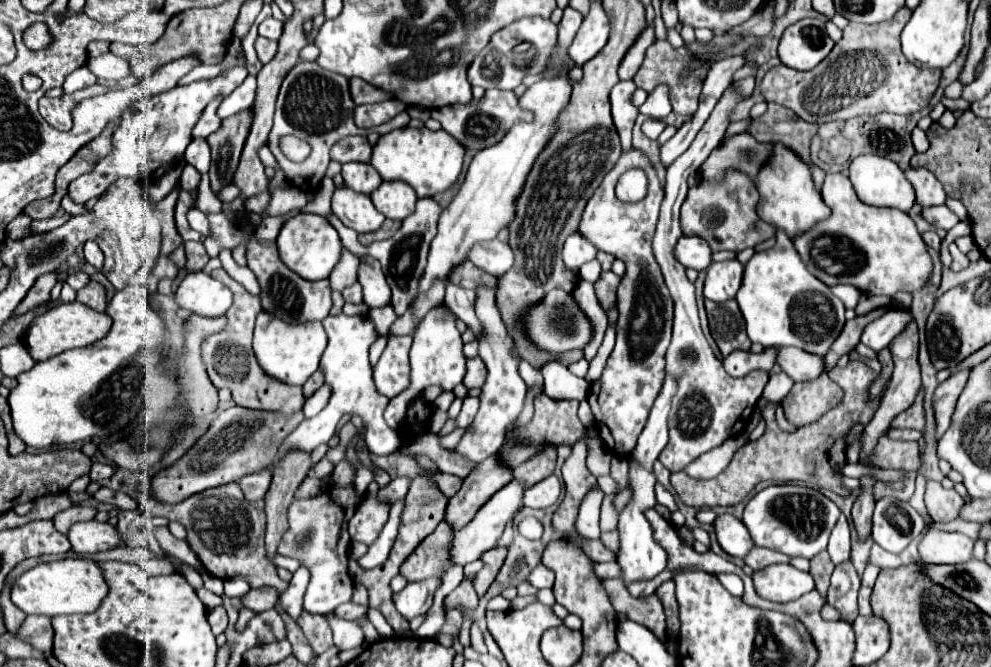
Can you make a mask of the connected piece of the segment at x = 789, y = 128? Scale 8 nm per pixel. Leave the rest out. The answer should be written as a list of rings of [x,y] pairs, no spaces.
[[[769,102],[769,110],[761,118],[751,120],[745,132],[749,132],[759,142],[781,142],[797,152],[807,164],[811,164],[809,144],[813,134],[817,132],[817,124],[801,120],[799,116],[795,116],[795,112],[781,104]]]

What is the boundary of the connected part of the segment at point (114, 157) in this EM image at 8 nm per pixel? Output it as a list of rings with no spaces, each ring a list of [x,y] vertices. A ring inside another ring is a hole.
[[[229,64],[229,72],[225,76],[217,76],[213,80],[199,80],[189,86],[175,86],[157,96],[147,96],[127,108],[121,114],[121,120],[113,132],[113,150],[97,162],[93,172],[79,176],[69,184],[69,198],[75,204],[85,204],[91,198],[101,196],[115,180],[119,178],[137,178],[137,180],[159,180],[165,174],[165,168],[171,164],[173,156],[183,154],[191,142],[191,130],[199,120],[199,112],[217,96],[229,96],[237,86],[243,84],[248,76],[245,65]]]

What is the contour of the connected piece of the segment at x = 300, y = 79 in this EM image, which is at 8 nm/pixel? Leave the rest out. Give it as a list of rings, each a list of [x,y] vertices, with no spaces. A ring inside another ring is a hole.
[[[299,62],[295,68],[291,68],[281,84],[279,98],[277,98],[277,108],[275,108],[275,120],[273,120],[273,130],[269,134],[269,150],[281,164],[283,172],[287,174],[289,184],[301,188],[303,192],[317,190],[321,184],[321,178],[325,176],[327,164],[329,164],[329,150],[335,142],[341,138],[353,136],[353,134],[363,134],[367,136],[371,130],[357,128],[353,122],[353,100],[349,96],[349,80],[341,74],[329,72],[321,68],[317,62]],[[285,134],[293,134],[305,142],[311,144],[311,154],[305,162],[297,164],[287,160],[281,150],[279,150],[279,138]]]

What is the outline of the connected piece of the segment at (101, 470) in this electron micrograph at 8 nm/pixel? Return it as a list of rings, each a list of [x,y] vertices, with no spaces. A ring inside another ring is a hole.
[[[95,462],[93,466],[91,466],[91,472],[89,472],[89,476],[91,476],[91,480],[105,480],[105,478],[111,478],[115,474],[115,468],[111,466],[111,464],[101,464],[101,462]]]

